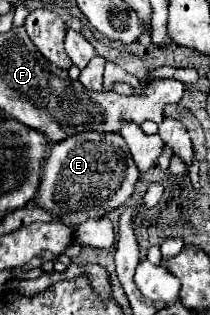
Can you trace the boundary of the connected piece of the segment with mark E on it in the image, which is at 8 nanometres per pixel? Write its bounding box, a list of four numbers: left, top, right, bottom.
[37,132,139,224]

